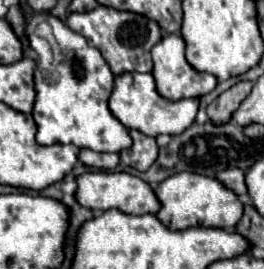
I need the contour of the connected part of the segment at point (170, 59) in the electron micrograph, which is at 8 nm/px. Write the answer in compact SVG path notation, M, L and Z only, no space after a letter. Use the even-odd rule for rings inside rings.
M166 34L154 48L152 76L156 80L158 92L168 100L182 100L204 96L212 92L218 80L212 74L194 70L184 58L184 38L176 34Z

